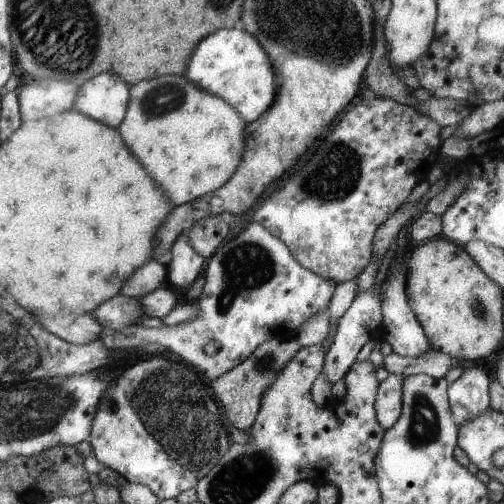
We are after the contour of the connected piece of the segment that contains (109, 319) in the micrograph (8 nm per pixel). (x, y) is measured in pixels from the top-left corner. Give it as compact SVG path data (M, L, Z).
M123 295L113 296L113 298L105 300L103 304L99 304L90 313L97 324L111 330L136 325L137 320L145 317L145 312L141 312L141 308L139 308L138 298Z

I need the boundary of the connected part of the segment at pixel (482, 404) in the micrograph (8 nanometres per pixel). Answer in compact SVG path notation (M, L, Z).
M481 366L462 367L457 380L447 385L450 413L457 430L461 422L473 420L489 408L489 378Z

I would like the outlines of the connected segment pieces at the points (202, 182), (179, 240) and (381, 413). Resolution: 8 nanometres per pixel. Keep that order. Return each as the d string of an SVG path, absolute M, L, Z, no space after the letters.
M182 74L139 80L128 92L127 110L116 130L171 206L209 194L229 180L243 156L243 128L247 126L231 104L195 88Z
M180 233L170 246L171 260L167 263L167 279L179 290L187 290L204 270L206 261L191 248L187 238Z
M389 374L385 380L378 382L374 398L376 421L383 430L393 426L399 418L402 376Z

